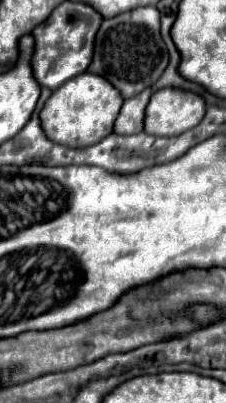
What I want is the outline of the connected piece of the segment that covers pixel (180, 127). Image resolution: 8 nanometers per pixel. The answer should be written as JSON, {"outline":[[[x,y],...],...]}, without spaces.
{"outline":[[[167,87],[151,95],[145,115],[149,135],[173,137],[195,127],[205,115],[205,99],[197,93]]]}

